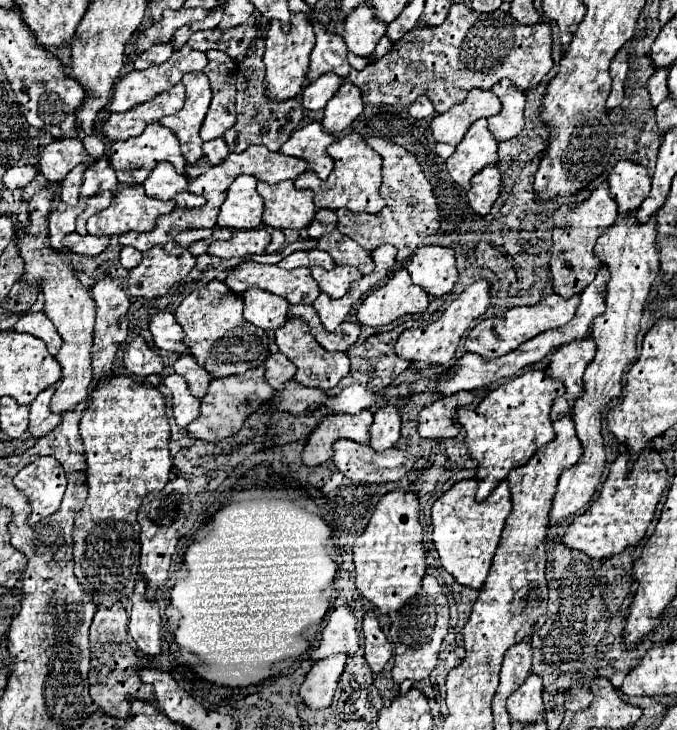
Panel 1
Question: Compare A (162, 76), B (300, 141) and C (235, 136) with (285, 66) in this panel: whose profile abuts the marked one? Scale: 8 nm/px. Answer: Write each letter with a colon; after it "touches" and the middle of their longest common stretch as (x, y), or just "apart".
A: apart
B: apart
C: touches (265, 70)

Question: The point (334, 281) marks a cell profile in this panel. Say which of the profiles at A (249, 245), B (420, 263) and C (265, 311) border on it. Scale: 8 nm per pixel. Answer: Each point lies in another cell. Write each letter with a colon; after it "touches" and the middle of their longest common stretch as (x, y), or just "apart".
A: apart
B: apart
C: apart

